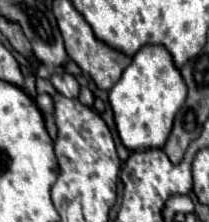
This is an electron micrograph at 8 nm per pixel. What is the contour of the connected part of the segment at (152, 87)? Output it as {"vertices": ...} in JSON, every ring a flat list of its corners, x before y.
{"vertices":[[142,46,122,78,110,90,110,106,122,144,128,150,162,148,172,130,176,112,186,100,186,84,172,62,172,56,162,46]]}

